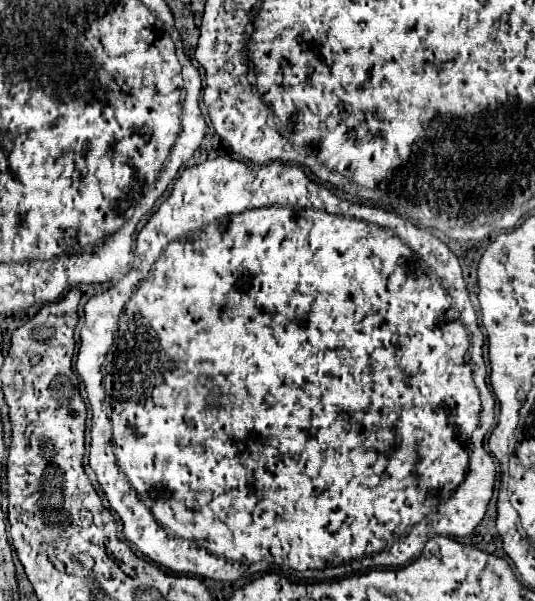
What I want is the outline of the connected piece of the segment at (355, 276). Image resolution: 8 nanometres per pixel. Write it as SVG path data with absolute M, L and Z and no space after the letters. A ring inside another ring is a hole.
M218 156L216 160L206 160L182 172L178 182L174 184L172 194L158 206L158 210L152 214L146 226L138 232L134 256L136 260L134 260L132 272L128 272L110 290L86 302L84 326L80 330L82 344L80 344L78 358L76 358L76 370L86 384L90 410L94 414L92 432L90 432L92 436L90 466L94 468L98 476L98 482L110 502L110 508L120 516L124 524L126 540L140 554L144 554L148 560L176 574L192 574L192 576L210 580L234 582L242 578L244 572L250 574L250 568L242 564L254 564L264 558L276 566L288 566L292 570L304 572L304 570L322 570L326 566L346 564L350 560L360 560L362 556L372 556L374 552L380 552L382 548L392 544L396 538L406 534L424 516L426 516L426 522L420 528L424 532L424 526L426 526L428 530L426 536L432 536L432 534L468 536L480 524L480 520L486 514L488 502L494 494L494 480L496 480L494 460L484 450L484 436L494 424L494 398L490 390L486 388L486 364L482 358L484 334L480 332L476 324L476 312L472 308L470 294L466 290L466 282L464 282L458 258L432 232L422 230L414 226L412 222L392 212L386 212L382 208L342 200L330 188L318 182L312 182L306 176L306 172L296 164L270 162L270 164L256 166L256 164L234 160L230 156ZM296 208L318 208L324 212L314 212L314 210L298 212ZM186 540L194 540L202 544L208 552L204 548L194 548L196 546L194 542L190 548Z

